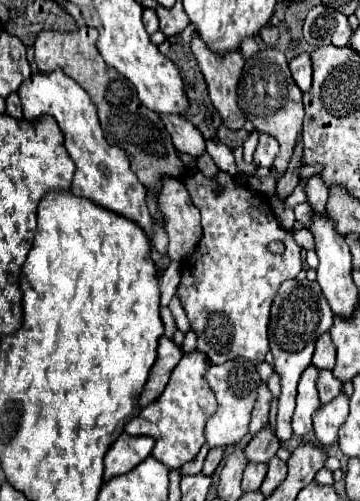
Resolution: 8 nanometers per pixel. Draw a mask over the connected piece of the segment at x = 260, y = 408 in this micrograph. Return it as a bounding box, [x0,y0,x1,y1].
[249,380,271,434]

